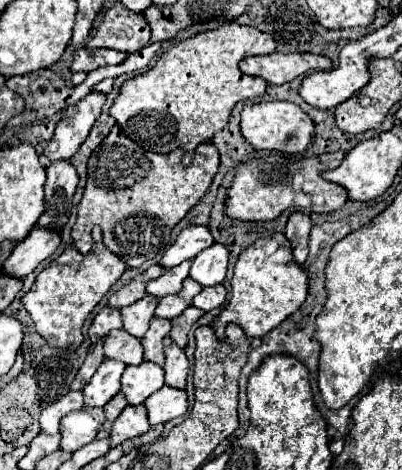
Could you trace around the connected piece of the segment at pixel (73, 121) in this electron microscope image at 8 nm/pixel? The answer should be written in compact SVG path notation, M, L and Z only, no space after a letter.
M92 91L80 103L64 109L62 119L56 125L52 141L46 145L44 155L52 159L70 159L76 149L88 137L94 121L98 119L102 105L106 101L104 93Z

